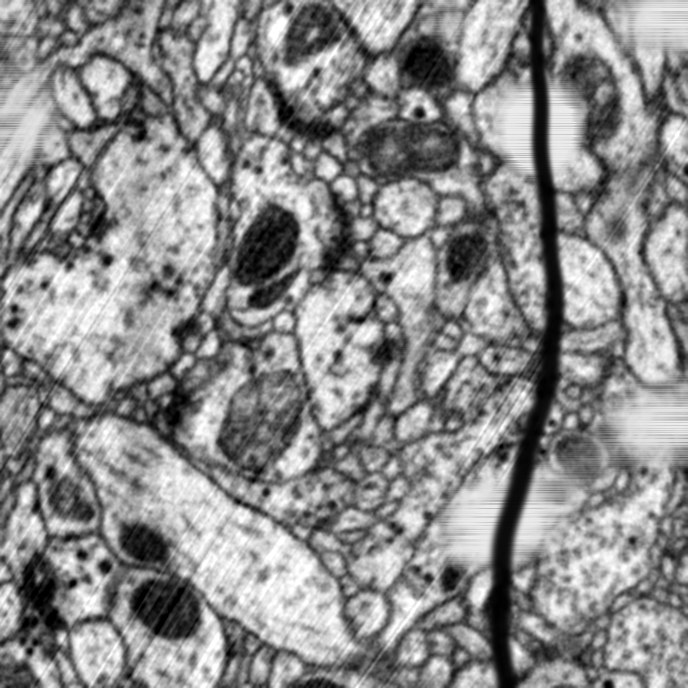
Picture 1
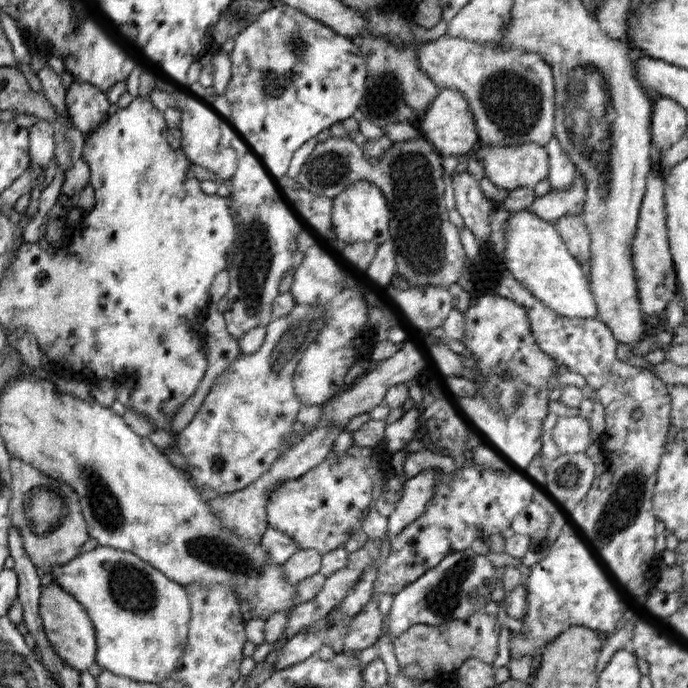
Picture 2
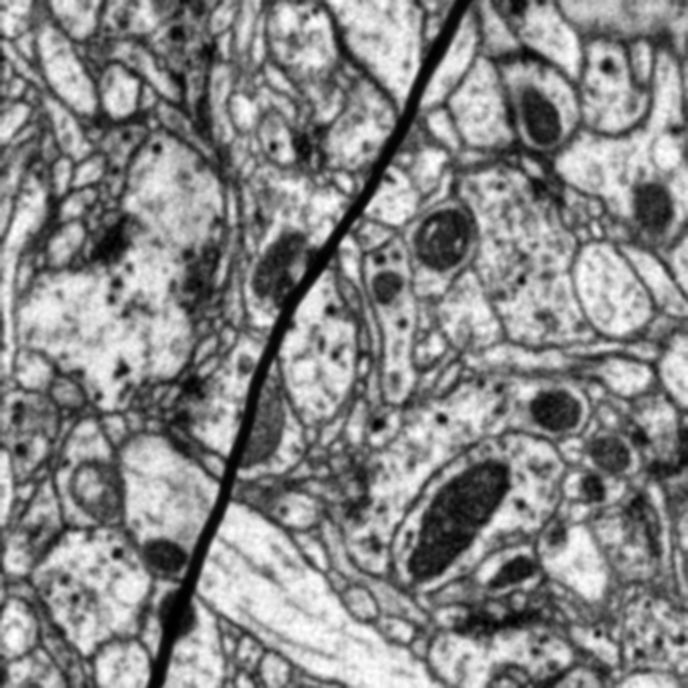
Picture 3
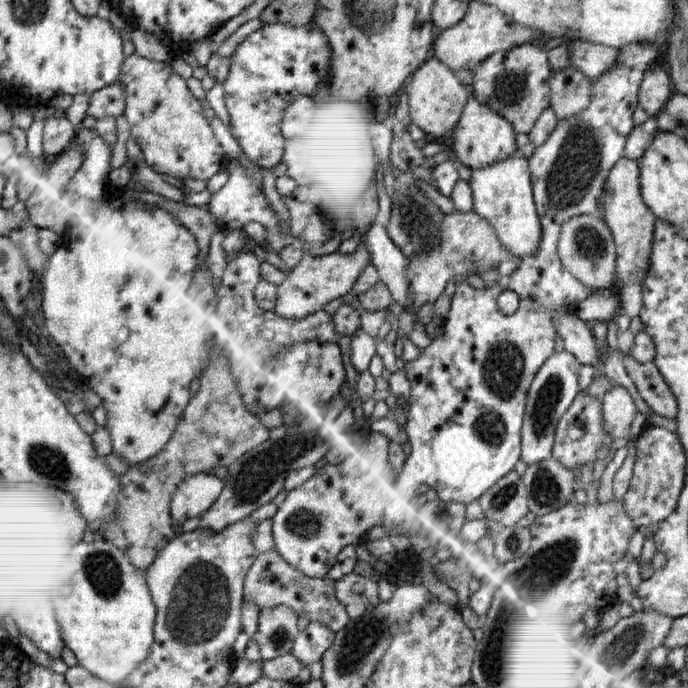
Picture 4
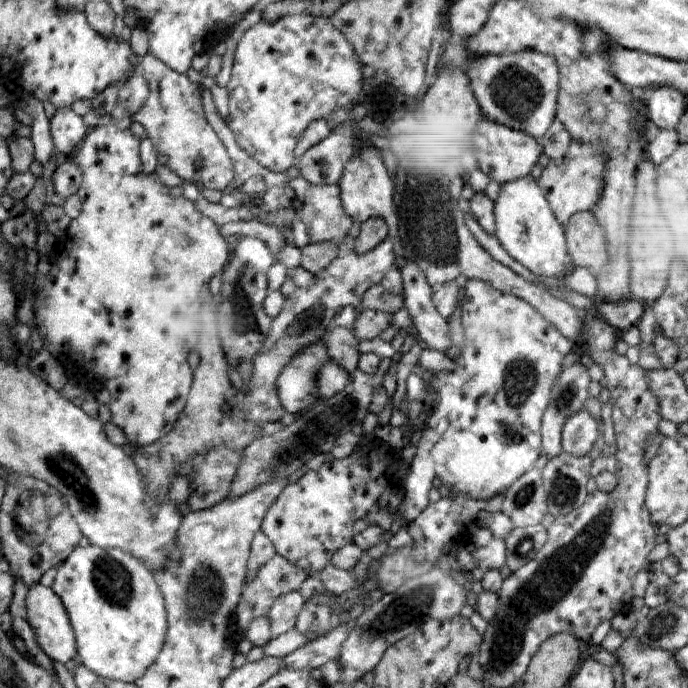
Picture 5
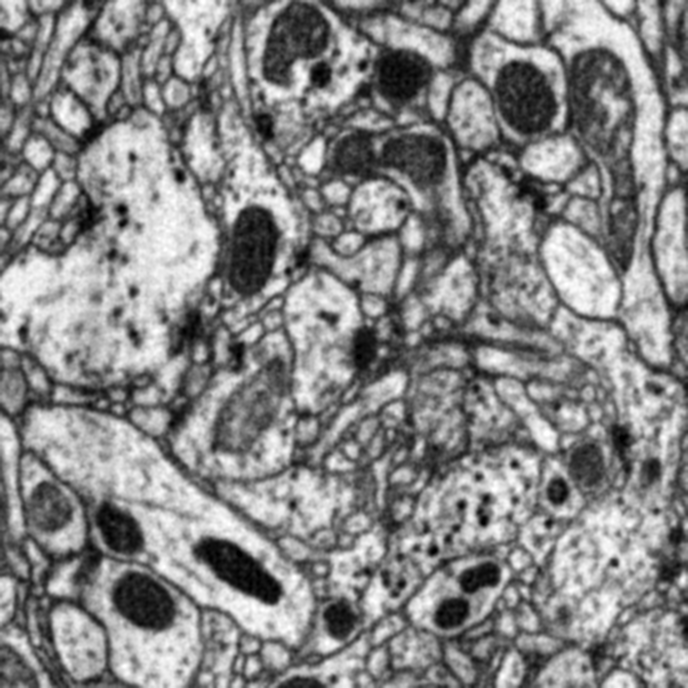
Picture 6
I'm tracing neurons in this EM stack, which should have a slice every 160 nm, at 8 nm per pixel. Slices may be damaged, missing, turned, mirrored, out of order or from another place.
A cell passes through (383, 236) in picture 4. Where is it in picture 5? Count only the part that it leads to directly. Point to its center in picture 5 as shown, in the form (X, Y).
(427, 323)

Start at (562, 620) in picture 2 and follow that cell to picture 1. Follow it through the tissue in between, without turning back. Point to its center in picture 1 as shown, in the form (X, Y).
(592, 557)

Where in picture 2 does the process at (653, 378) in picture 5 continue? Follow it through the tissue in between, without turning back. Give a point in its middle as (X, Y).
(686, 409)

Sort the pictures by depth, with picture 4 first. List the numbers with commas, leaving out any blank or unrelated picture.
4, 5, 2, 6, 1, 3

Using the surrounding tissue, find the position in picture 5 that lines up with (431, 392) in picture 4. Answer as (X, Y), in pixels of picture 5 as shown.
(436, 396)

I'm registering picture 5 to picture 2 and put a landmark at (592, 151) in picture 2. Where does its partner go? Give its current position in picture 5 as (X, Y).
(600, 143)

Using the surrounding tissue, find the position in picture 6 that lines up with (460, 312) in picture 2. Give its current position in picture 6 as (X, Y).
(475, 298)

